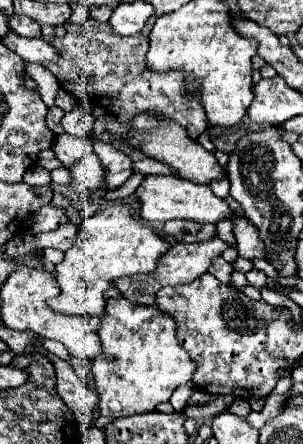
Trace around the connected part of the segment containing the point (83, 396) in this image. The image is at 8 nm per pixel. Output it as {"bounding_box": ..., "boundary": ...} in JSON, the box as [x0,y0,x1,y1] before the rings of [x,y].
{"bounding_box":[48,353,98,425],"boundary":[[[52,353],[48,355],[54,371],[58,375],[58,395],[64,399],[64,403],[68,407],[72,407],[72,413],[76,417],[78,423],[86,423],[90,425],[94,421],[94,411],[98,407],[98,395],[94,391],[90,391],[74,373],[74,369],[70,367],[70,363],[54,357]]]}

